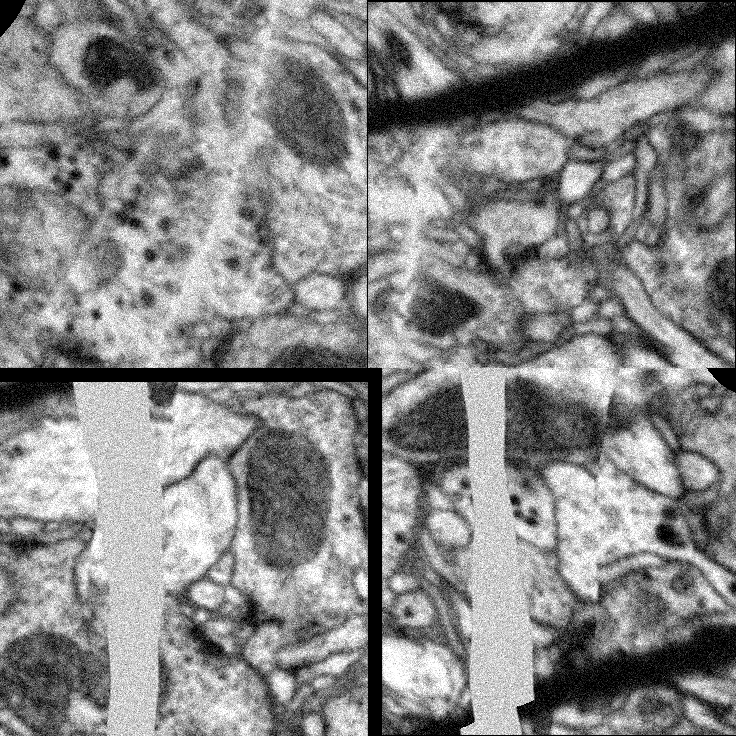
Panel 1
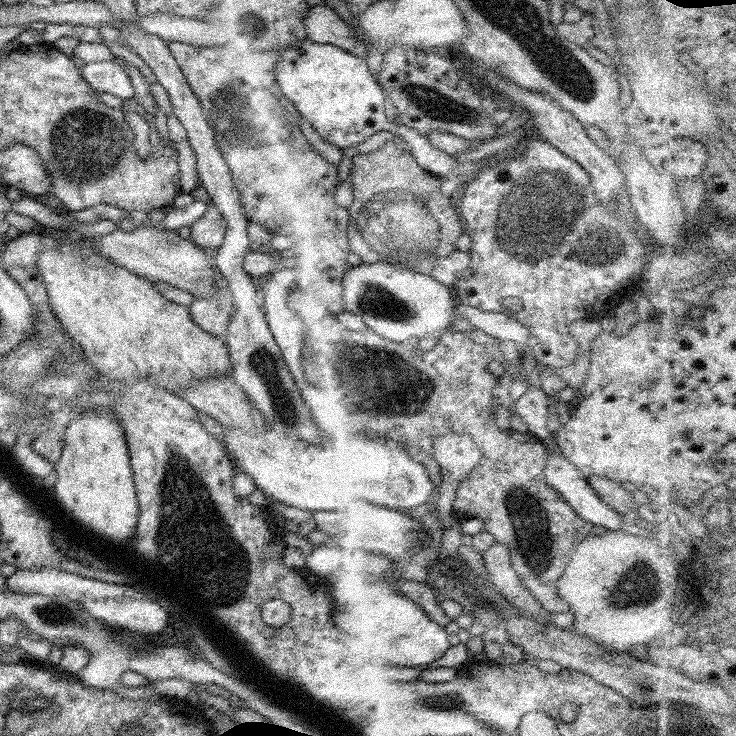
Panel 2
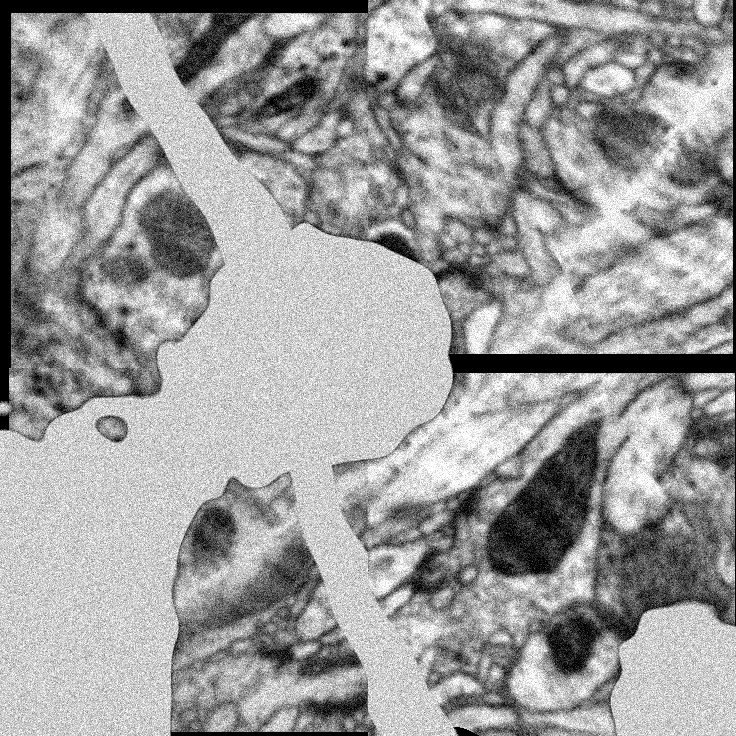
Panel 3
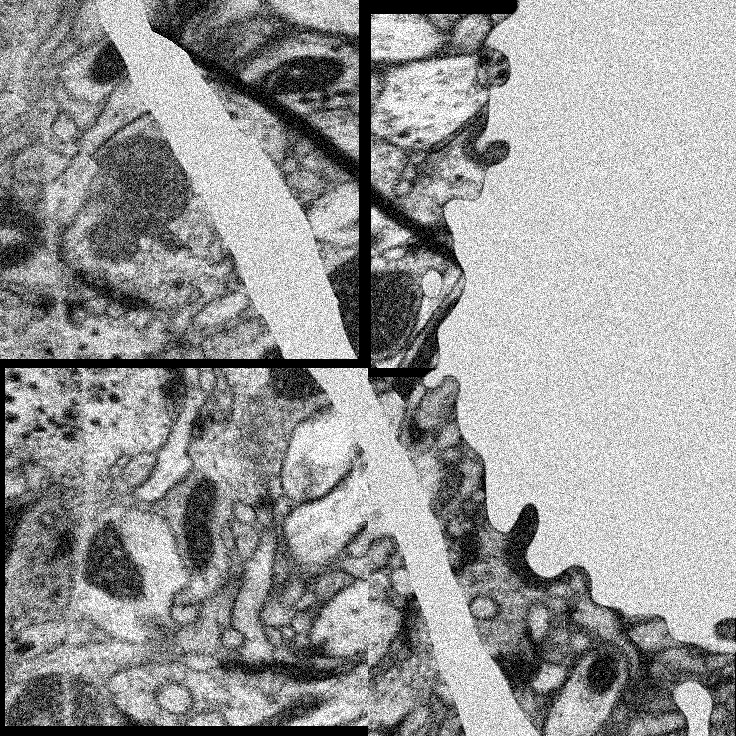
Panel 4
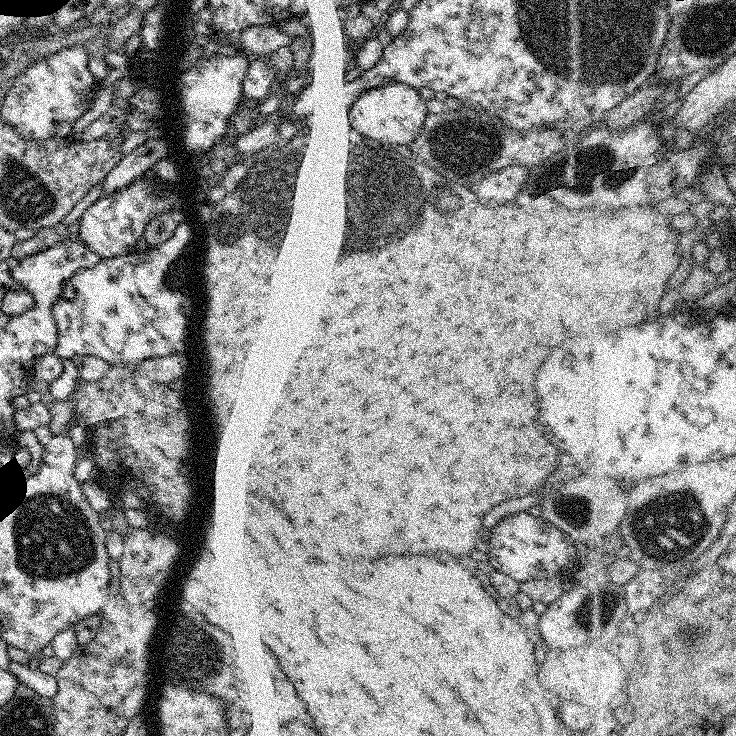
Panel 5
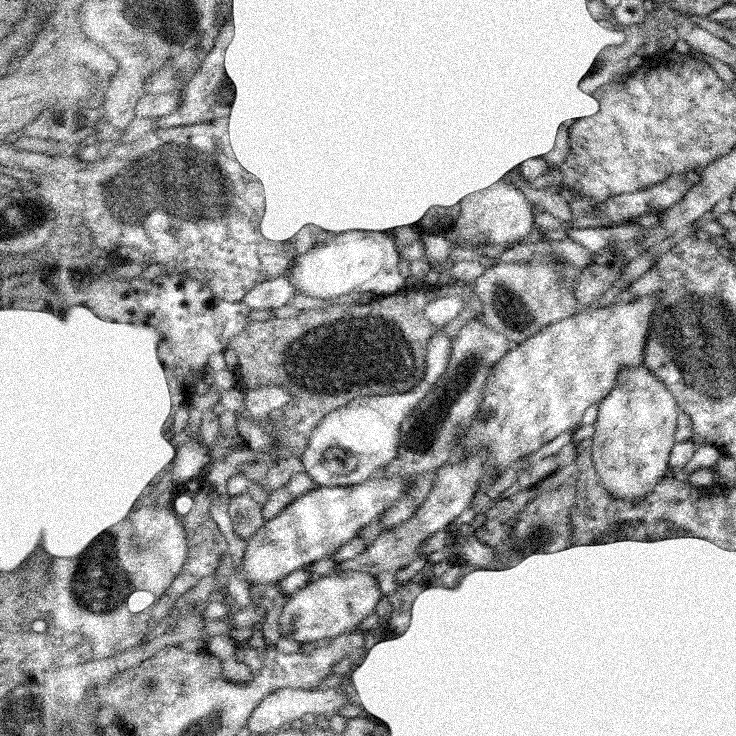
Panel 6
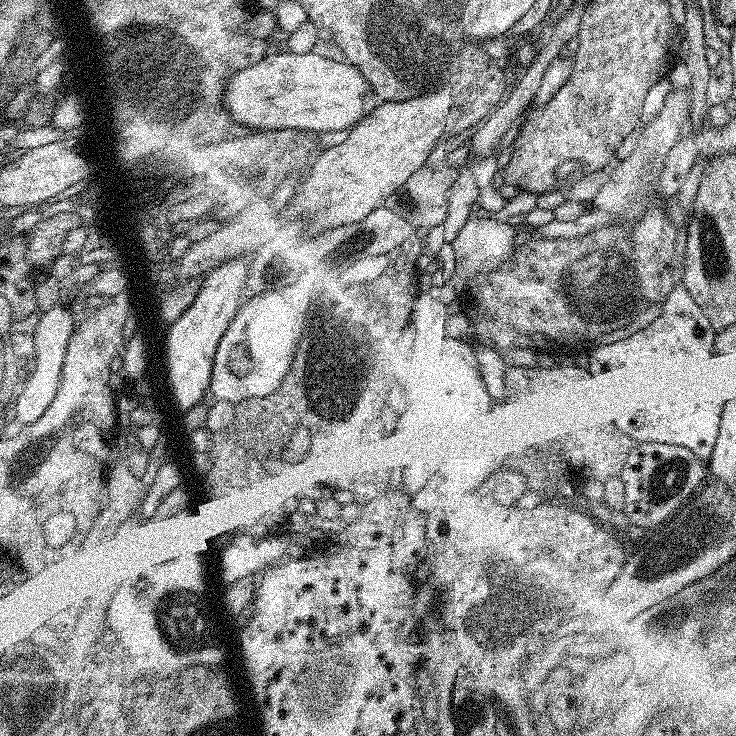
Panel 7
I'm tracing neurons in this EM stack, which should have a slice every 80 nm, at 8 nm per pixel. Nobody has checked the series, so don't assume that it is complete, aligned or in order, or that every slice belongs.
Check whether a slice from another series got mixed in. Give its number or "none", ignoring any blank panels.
5

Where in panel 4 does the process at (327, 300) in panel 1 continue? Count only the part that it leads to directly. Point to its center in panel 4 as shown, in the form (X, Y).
(218, 313)

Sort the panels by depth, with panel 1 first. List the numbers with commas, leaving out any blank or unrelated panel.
1, 6, 7, 4, 2, 3

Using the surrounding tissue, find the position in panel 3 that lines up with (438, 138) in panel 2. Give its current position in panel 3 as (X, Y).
(313, 121)

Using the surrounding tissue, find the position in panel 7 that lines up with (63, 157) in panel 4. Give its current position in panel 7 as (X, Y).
(568, 673)

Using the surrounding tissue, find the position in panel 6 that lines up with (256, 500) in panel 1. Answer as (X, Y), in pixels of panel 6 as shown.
(683, 365)

